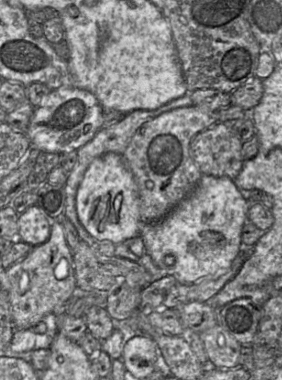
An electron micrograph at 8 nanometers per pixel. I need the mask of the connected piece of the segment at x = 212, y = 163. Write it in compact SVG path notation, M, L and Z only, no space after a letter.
M218 122L195 135L190 142L190 155L203 175L214 177L229 177L236 179L243 168L245 161L243 158L243 142L238 137L237 130L234 130L224 123Z

